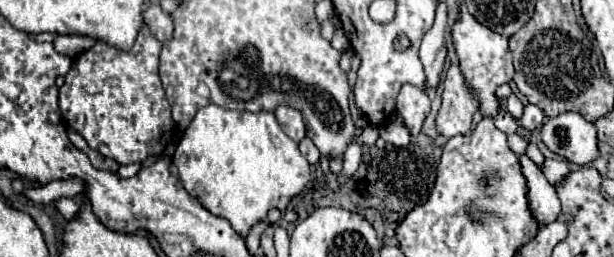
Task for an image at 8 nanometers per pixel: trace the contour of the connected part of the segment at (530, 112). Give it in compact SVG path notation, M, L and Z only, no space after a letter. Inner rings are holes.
M528 105L528 107L524 107L524 115L520 119L520 125L524 129L538 129L544 123L544 119L546 119L544 113L536 105Z

